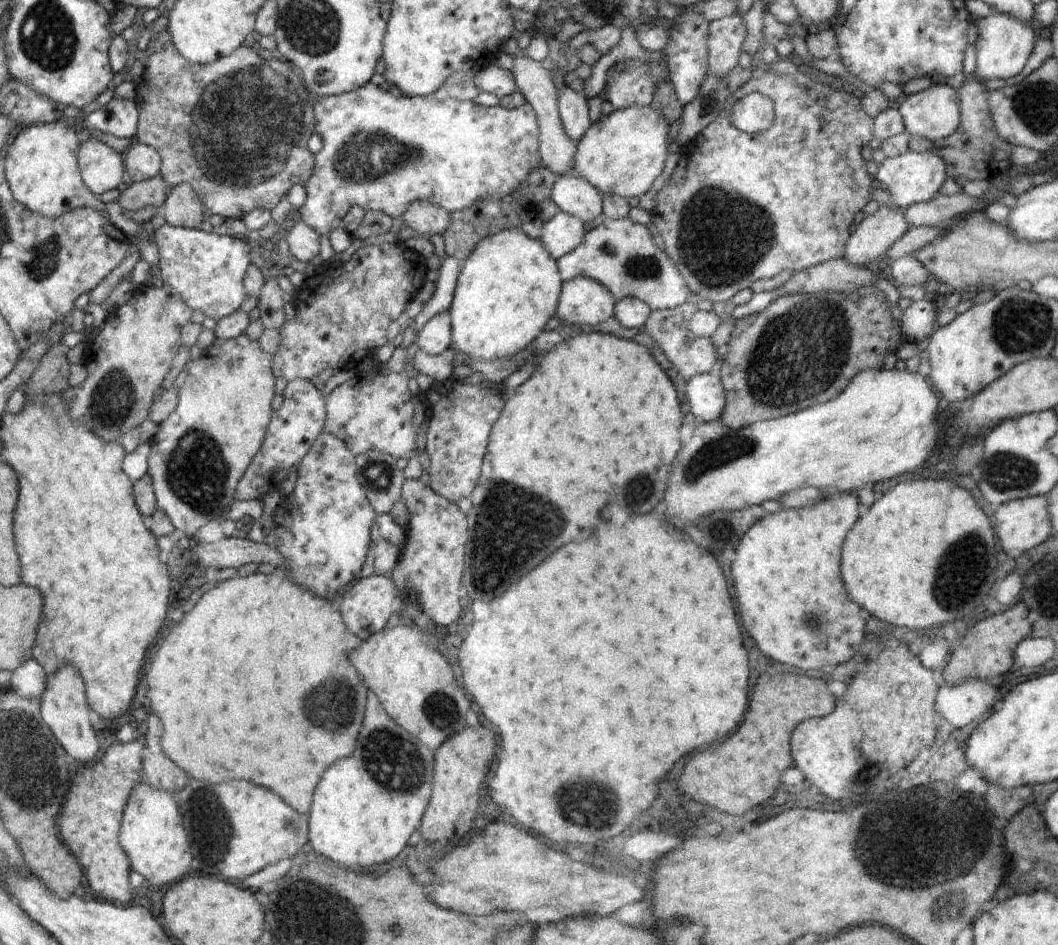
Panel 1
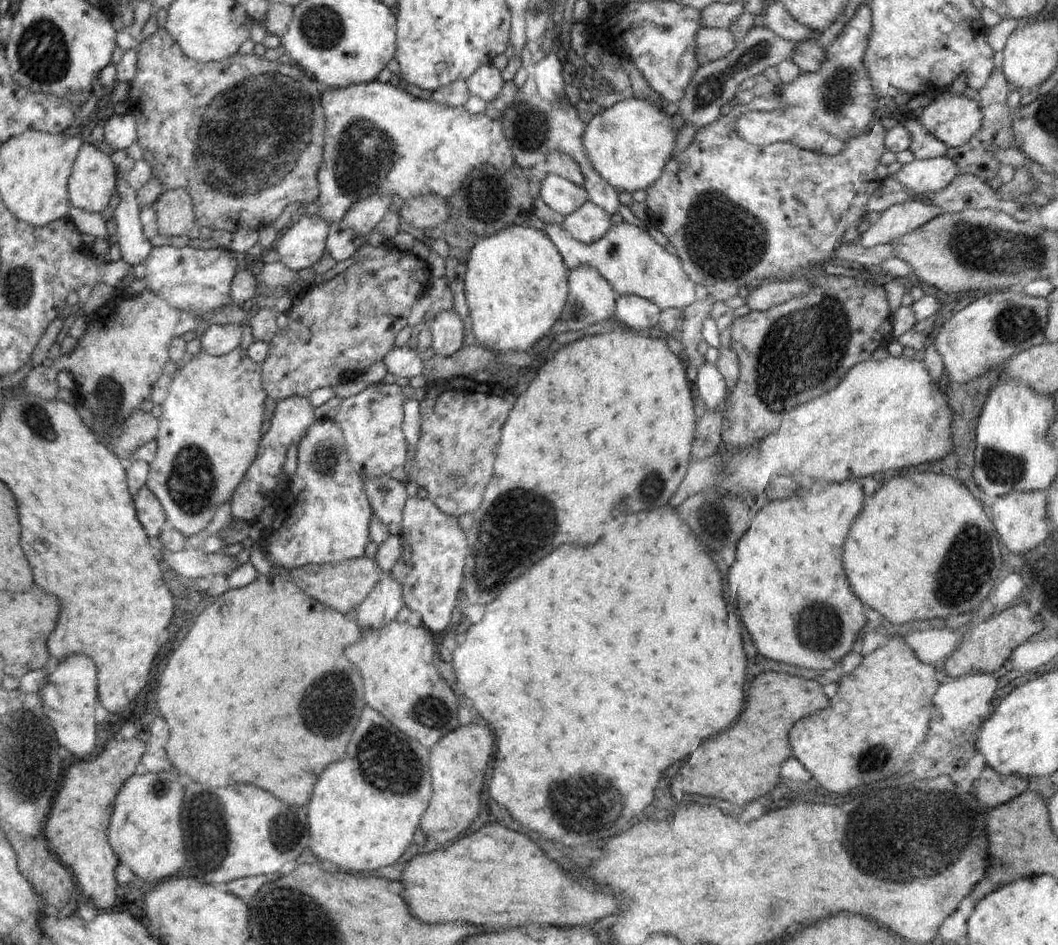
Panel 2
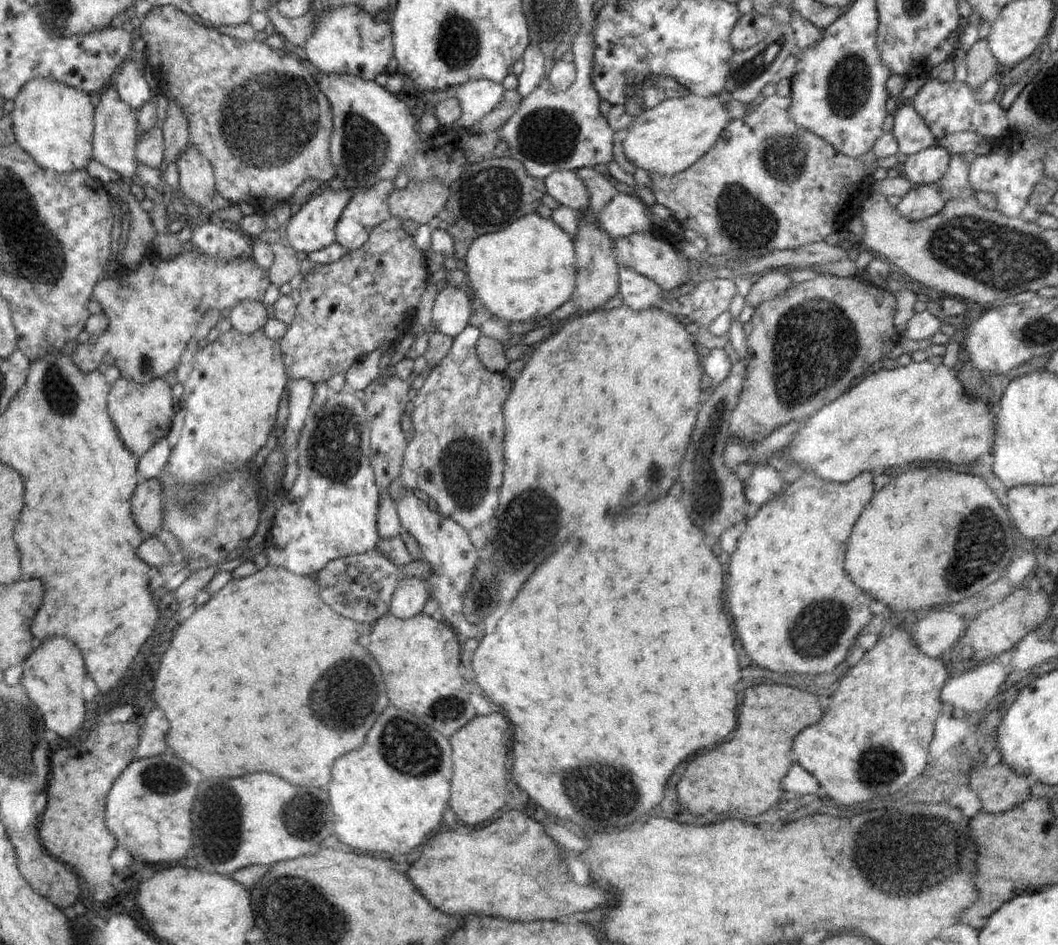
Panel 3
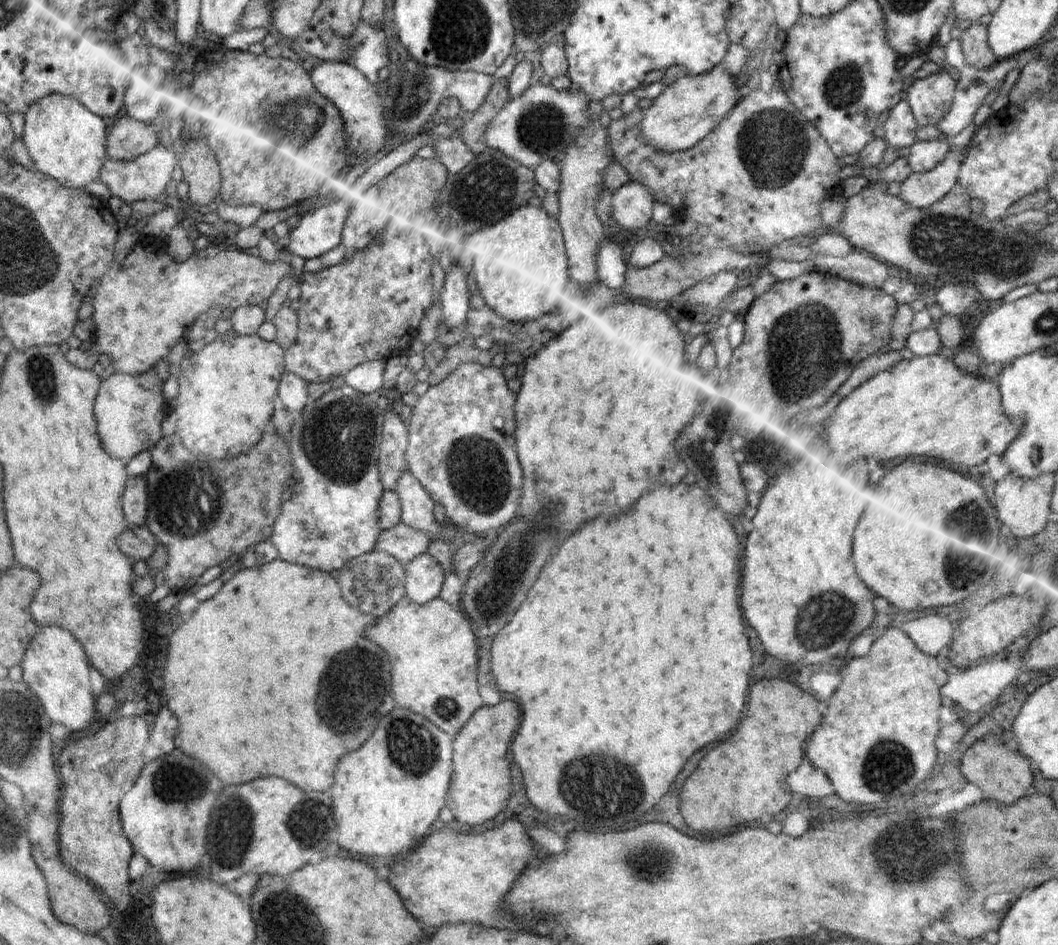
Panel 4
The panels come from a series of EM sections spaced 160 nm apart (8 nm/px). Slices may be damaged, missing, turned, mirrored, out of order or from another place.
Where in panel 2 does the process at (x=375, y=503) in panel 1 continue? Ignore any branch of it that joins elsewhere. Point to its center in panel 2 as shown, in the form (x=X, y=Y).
(x=388, y=497)

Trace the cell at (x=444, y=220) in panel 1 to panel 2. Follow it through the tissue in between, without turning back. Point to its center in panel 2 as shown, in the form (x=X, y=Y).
(x=428, y=212)

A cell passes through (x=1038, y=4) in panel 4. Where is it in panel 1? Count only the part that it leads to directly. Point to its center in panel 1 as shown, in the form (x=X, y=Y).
(x=1004, y=44)

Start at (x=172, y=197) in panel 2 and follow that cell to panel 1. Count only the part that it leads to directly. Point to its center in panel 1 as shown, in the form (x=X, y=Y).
(x=182, y=208)

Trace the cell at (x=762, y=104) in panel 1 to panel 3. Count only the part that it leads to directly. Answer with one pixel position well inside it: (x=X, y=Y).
(x=838, y=89)

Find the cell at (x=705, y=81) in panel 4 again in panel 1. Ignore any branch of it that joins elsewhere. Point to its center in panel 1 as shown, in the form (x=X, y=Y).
(x=622, y=154)

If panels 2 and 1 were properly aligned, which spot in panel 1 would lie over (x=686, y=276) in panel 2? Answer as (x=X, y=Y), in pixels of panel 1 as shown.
(x=686, y=272)

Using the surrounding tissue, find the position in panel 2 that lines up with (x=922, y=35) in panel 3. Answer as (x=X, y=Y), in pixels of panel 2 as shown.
(x=938, y=45)

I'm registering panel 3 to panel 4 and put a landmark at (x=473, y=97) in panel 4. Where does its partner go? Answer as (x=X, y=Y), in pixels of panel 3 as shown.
(x=482, y=106)

